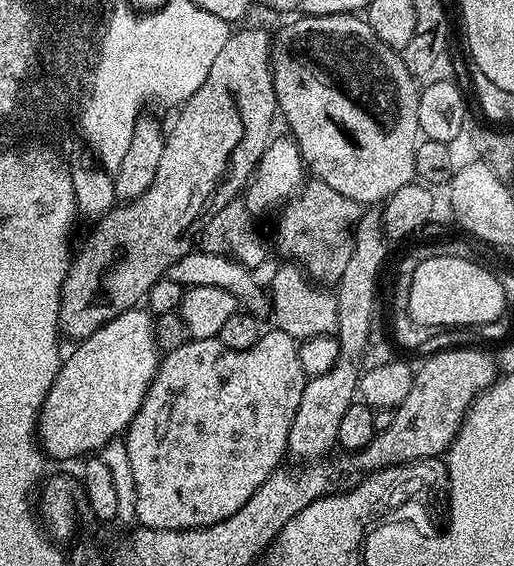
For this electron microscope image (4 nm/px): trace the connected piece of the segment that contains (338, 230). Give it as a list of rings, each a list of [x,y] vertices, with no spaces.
[[[312,179],[283,209],[284,214],[276,225],[276,245],[284,256],[281,258],[291,259],[313,281],[325,287],[339,286],[342,271],[346,271],[346,263],[350,263],[352,234],[358,220],[357,202],[343,197],[325,181]]]

